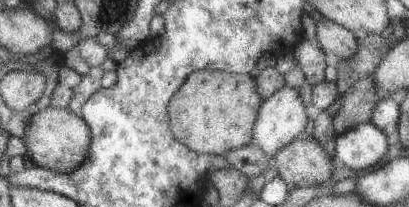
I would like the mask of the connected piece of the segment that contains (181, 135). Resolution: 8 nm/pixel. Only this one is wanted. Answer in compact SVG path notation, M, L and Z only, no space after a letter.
M266 67L256 82L248 74L196 70L167 104L170 130L174 138L190 150L205 155L225 156L232 149L253 139L253 126L263 99L285 85L284 75L276 67Z

